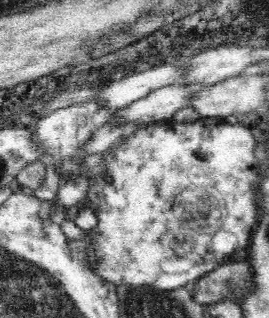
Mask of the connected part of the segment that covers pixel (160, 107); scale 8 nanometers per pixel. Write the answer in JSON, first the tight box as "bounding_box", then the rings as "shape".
{"bounding_box":[109,85,195,124],"shape":[[[165,85],[137,99],[135,103],[129,103],[127,107],[121,107],[118,111],[113,112],[113,117],[109,122],[149,124],[155,121],[171,120],[179,109],[191,106],[193,95],[195,95],[195,89],[189,88],[189,85]]]}

